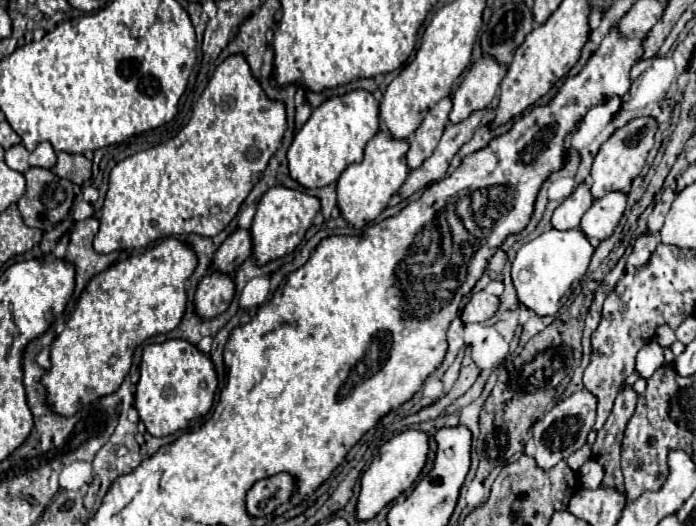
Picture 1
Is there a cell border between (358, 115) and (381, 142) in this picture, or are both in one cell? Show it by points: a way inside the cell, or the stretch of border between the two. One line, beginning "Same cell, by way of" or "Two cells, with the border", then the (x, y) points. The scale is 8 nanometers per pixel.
Two cells, with the border (335, 186), (339, 176), (345, 171), (347, 166), (363, 161), (367, 142), (381, 128)

